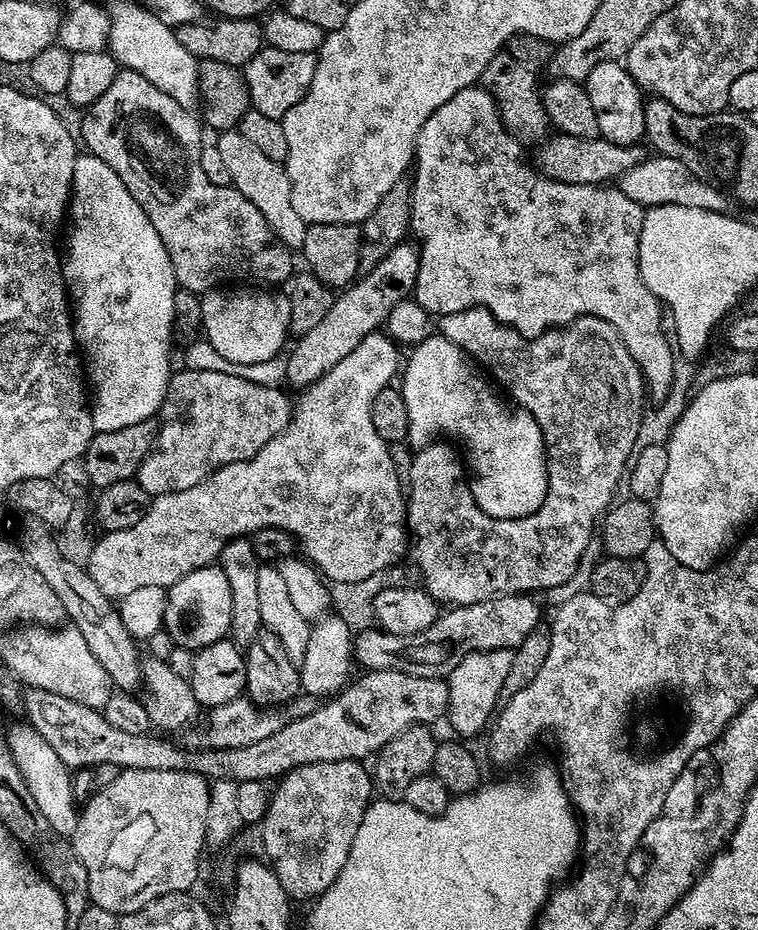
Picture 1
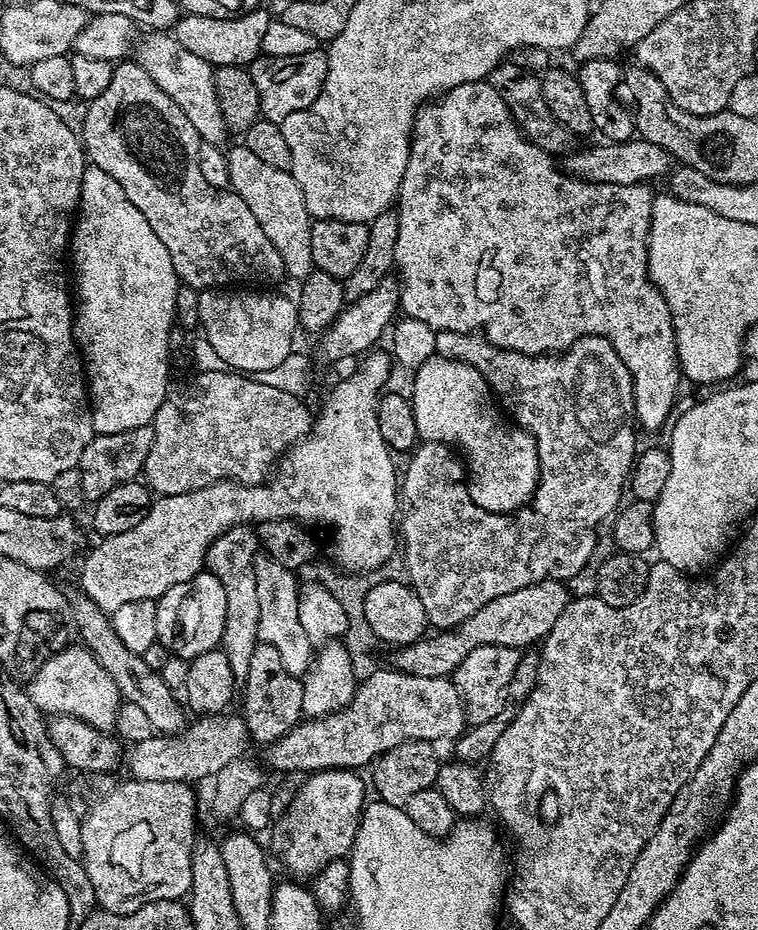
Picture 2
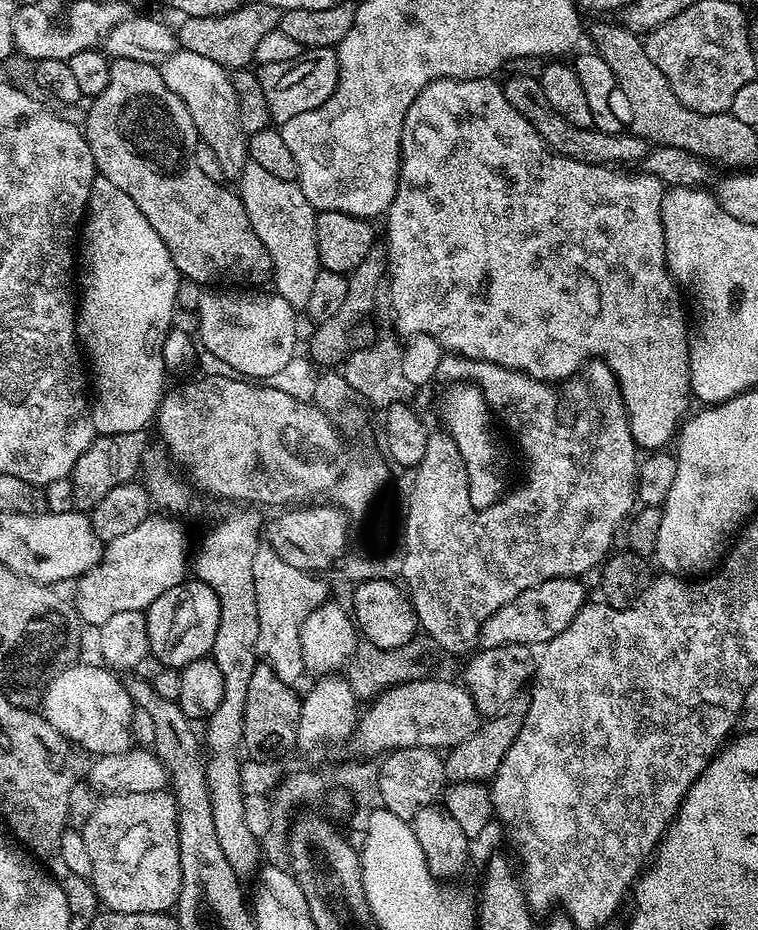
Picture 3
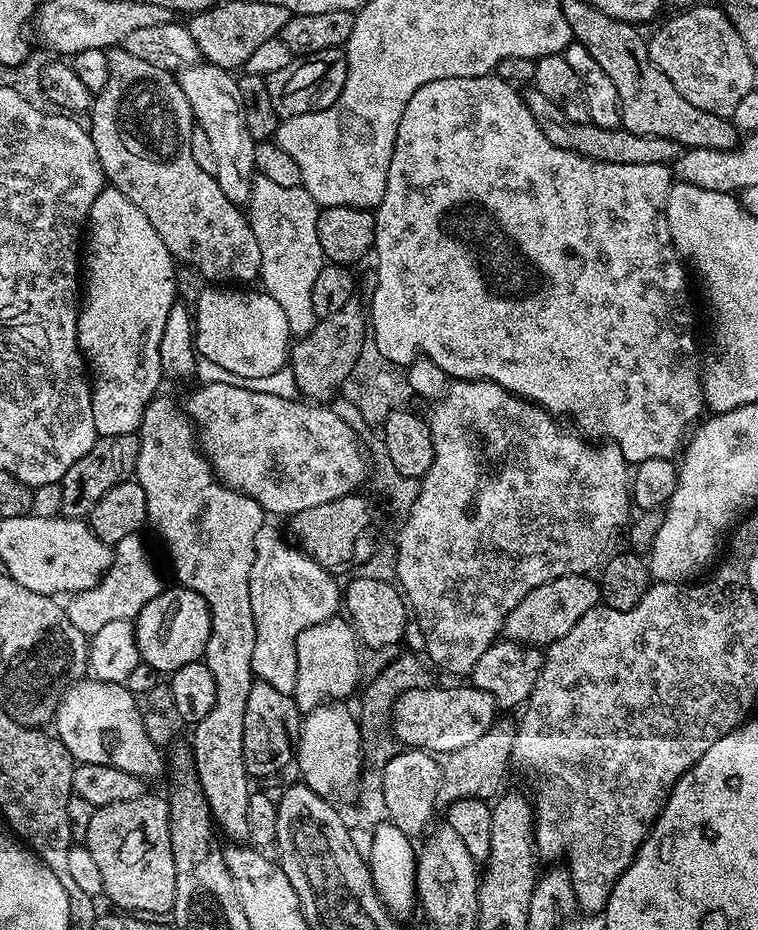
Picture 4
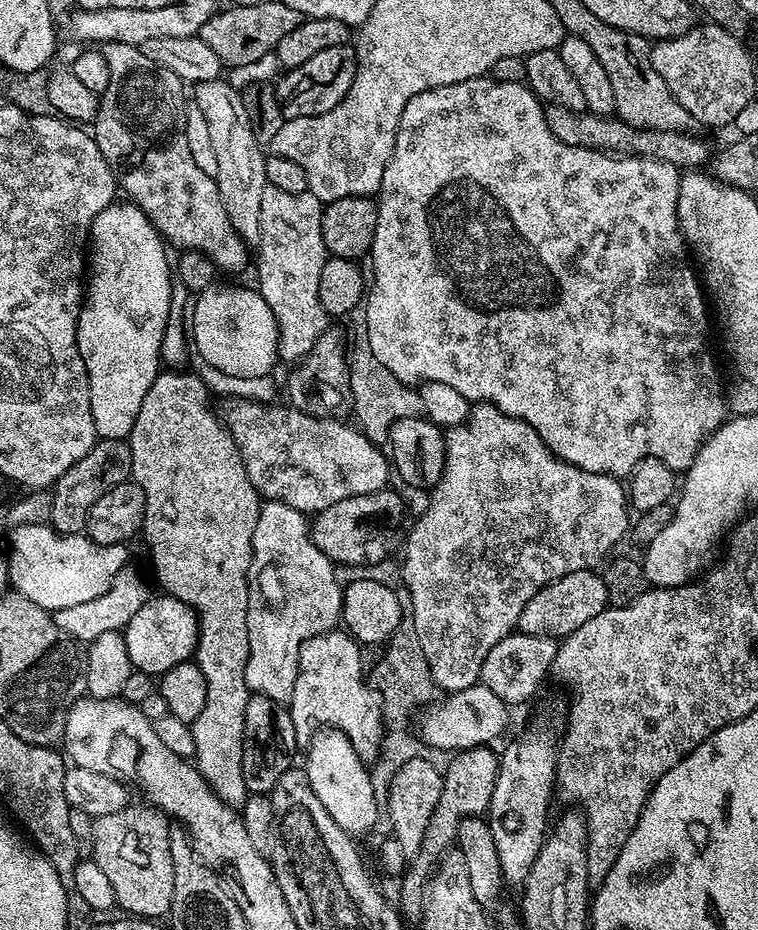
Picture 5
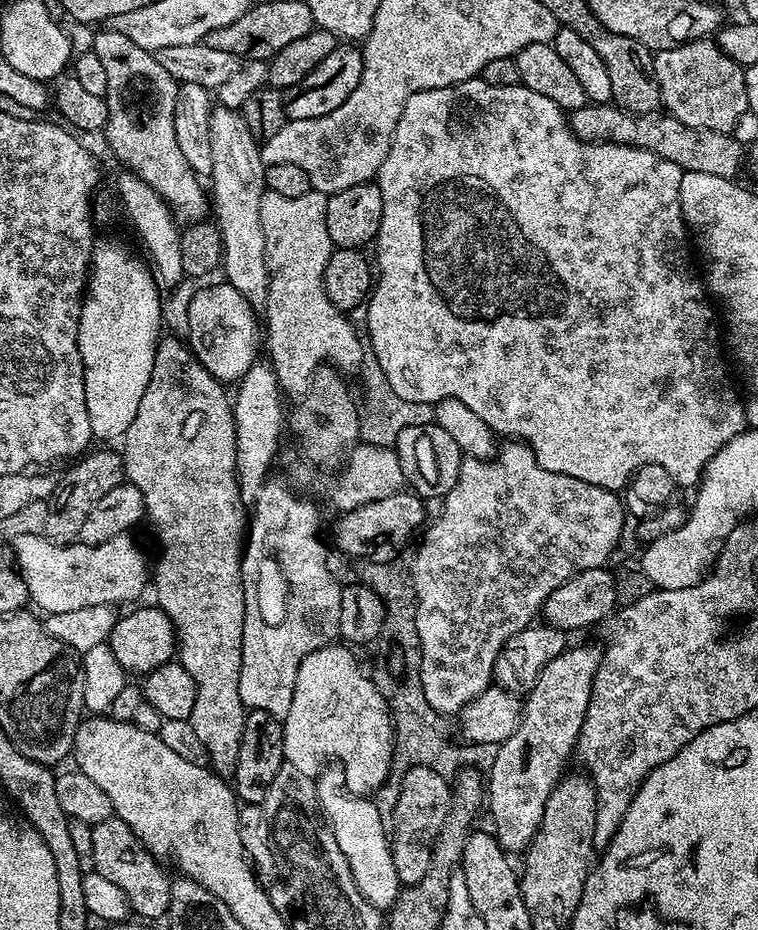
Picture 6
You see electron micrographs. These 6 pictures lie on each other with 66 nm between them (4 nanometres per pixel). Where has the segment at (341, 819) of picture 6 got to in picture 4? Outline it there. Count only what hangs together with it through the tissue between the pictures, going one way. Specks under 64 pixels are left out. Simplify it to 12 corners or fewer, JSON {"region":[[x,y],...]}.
{"region":[[340,702],[300,725],[299,779],[325,798],[360,782],[360,725]]}

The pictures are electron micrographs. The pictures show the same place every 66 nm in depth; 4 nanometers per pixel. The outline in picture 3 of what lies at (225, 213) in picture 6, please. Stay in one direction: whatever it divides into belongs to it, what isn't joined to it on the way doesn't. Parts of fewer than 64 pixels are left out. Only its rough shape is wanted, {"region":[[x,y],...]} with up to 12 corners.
{"region":[[177,50],[158,67],[224,180],[250,161],[229,69]]}

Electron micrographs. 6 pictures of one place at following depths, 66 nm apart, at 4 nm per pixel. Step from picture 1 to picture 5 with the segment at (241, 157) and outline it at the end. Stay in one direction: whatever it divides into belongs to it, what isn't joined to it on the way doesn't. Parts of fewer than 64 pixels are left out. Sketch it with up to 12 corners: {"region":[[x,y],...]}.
{"region":[[262,190],[258,291],[278,356],[330,327],[318,299],[324,204]]}

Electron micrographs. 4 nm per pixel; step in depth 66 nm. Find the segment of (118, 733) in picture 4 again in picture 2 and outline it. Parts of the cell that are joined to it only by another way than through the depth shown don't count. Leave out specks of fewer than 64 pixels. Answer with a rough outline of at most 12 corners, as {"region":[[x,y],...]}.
{"region":[[83,646],[31,673],[28,699],[46,714],[115,729],[114,678]]}

